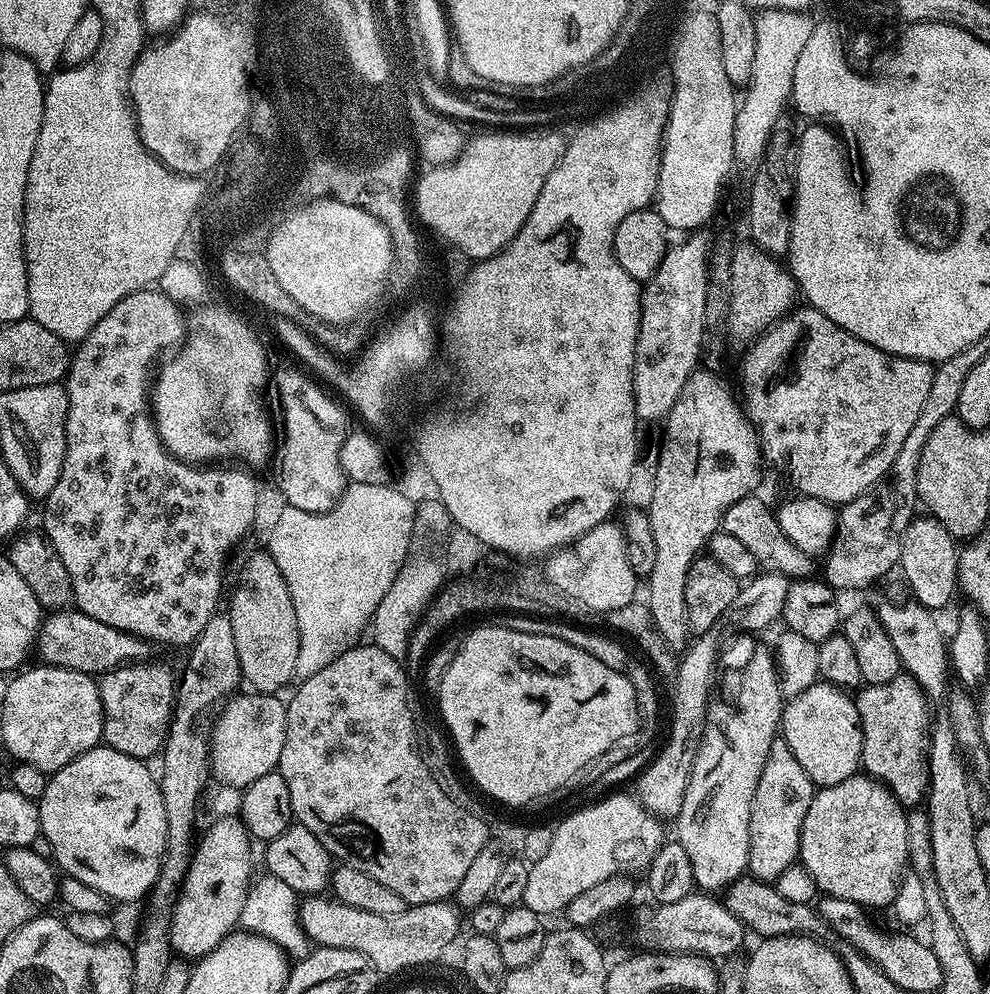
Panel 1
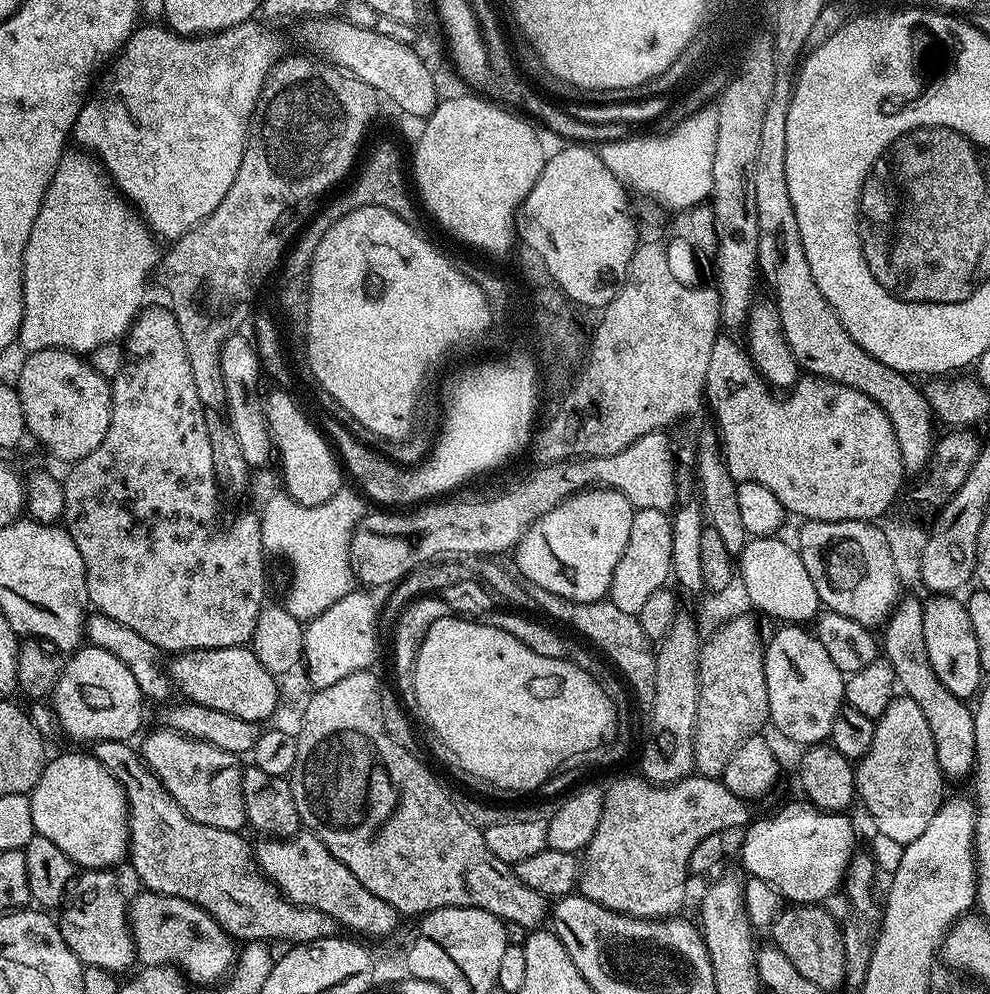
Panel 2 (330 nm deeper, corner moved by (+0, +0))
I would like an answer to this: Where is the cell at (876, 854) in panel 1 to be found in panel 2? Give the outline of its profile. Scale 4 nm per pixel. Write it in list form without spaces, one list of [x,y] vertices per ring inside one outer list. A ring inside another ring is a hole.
[[[801,802],[786,805],[769,820],[753,819],[747,825],[748,833],[740,848],[745,873],[762,878],[762,882],[770,882],[770,886],[777,888],[785,901],[793,905],[824,902],[843,885],[857,851],[856,828],[846,817]]]

